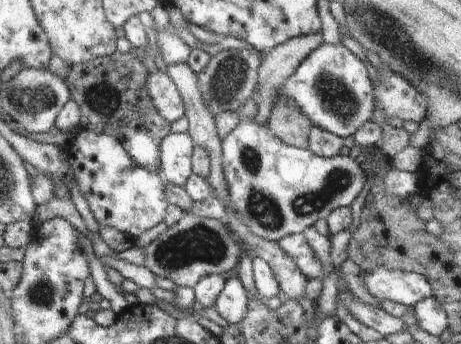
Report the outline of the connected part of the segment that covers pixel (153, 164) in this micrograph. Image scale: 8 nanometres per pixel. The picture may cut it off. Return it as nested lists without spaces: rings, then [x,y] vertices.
[[[116,50],[111,55],[95,58],[87,63],[70,65],[68,76],[63,81],[71,98],[79,103],[79,129],[114,136],[118,142],[123,143],[128,156],[137,165],[161,176],[160,143],[171,133],[171,124],[162,118],[152,104],[145,87],[147,76],[148,72],[142,61],[132,53]]]

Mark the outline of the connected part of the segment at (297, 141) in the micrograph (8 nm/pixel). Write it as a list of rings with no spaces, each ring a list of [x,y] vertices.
[[[278,94],[274,100],[268,126],[284,144],[301,149],[309,148],[309,134],[313,124],[292,100],[282,94]]]

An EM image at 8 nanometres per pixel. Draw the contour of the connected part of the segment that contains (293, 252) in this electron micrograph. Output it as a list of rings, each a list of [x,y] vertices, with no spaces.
[[[294,233],[278,242],[278,246],[296,263],[300,272],[309,280],[311,278],[324,278],[324,270],[320,261],[314,255],[312,248],[303,233]]]

